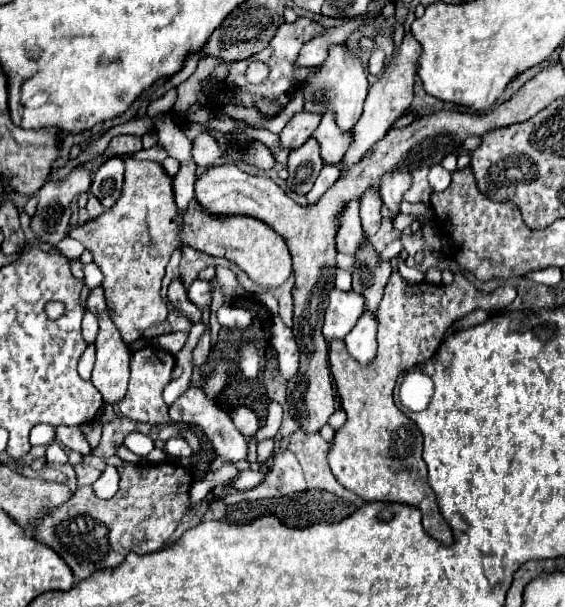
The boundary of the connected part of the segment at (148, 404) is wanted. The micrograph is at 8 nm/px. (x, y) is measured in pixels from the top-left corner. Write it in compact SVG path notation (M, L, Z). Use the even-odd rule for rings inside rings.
M149 344L143 350L135 352L131 356L131 380L129 380L129 390L123 398L123 402L119 402L119 410L123 416L131 418L131 420L139 420L139 422L151 422L151 424L167 424L169 422L169 414L167 414L167 404L163 400L163 388L171 382L171 370L175 366L175 358Z

